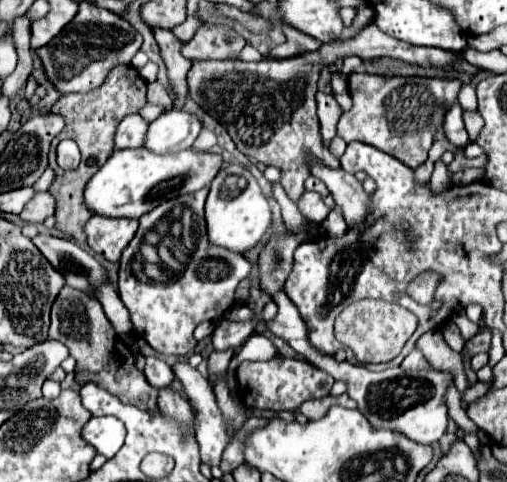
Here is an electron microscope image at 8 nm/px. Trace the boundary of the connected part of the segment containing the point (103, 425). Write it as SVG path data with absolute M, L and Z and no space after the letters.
M114 416L90 418L90 422L86 422L86 426L82 428L82 438L106 458L112 458L120 450L120 446L124 444L124 436L124 424Z

